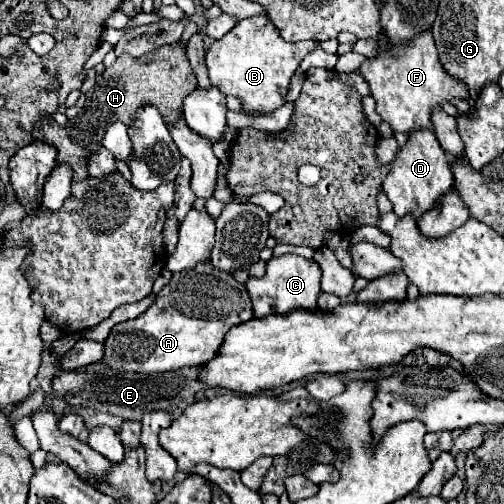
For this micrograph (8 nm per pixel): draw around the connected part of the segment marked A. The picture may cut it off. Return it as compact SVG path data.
M211 262L197 264L195 268L189 268L189 272L175 272L173 278L165 284L165 288L157 294L157 302L151 304L139 318L113 326L109 338L105 340L103 362L121 372L143 372L143 374L169 372L183 366L201 366L213 360L213 356L217 356L223 344L223 336L229 332L231 326L243 324L251 318L253 308L245 284L235 282L235 278L229 272L213 268Z

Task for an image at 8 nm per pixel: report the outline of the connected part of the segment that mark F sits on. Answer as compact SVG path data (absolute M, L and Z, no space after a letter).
M429 30L421 32L421 36L413 36L413 40L409 40L409 44L401 44L401 48L397 48L397 44L389 44L387 50L365 60L359 74L371 88L379 116L389 122L395 132L409 134L419 128L431 128L431 112L435 106L451 102L453 98L463 100L469 96L465 84L461 84L461 80L453 80L453 76L449 76L441 66Z

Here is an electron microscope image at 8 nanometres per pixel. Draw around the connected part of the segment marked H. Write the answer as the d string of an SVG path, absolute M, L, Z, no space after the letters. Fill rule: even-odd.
M163 44L149 54L133 58L129 54L117 56L115 64L103 72L103 80L87 92L87 104L83 110L67 120L65 126L59 126L51 118L37 120L37 128L33 128L33 138L43 138L45 142L57 148L57 160L65 162L73 168L73 180L85 180L87 174L87 154L101 146L101 136L105 134L105 124L111 120L121 120L131 126L131 116L143 104L155 104L161 108L165 120L175 120L181 116L181 104L187 92L197 88L195 74L185 56L185 44Z

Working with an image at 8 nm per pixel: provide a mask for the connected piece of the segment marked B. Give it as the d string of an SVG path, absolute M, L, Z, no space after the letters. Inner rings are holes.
M255 14L241 20L231 32L211 44L207 50L207 68L211 84L217 86L225 96L241 100L249 112L273 112L283 106L289 80L297 70L305 54L315 50L318 41L307 40L296 43L285 42L273 22L265 14Z

